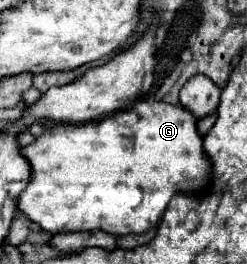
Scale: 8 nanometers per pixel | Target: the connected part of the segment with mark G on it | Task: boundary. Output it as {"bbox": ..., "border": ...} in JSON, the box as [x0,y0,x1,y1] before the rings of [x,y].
{"bbox":[18,101,210,235],"border":[[[136,101],[130,109],[126,111],[118,111],[114,115],[108,115],[104,119],[98,121],[90,121],[84,125],[56,125],[56,127],[46,127],[42,135],[38,135],[34,139],[34,143],[26,145],[20,149],[22,155],[26,155],[30,167],[32,167],[32,179],[28,183],[28,187],[18,195],[18,211],[22,211],[32,223],[40,225],[46,233],[50,235],[58,235],[58,233],[76,233],[76,231],[104,231],[104,233],[112,233],[112,235],[128,235],[128,233],[144,233],[148,231],[152,225],[156,225],[160,221],[160,217],[164,215],[168,201],[178,195],[200,195],[204,191],[204,187],[210,183],[210,163],[204,155],[202,149],[202,137],[198,135],[196,129],[196,119],[192,117],[192,113],[188,113],[184,107],[176,107],[170,103],[162,103],[162,101]]]}

